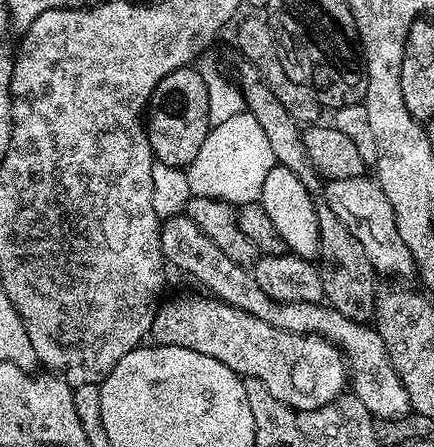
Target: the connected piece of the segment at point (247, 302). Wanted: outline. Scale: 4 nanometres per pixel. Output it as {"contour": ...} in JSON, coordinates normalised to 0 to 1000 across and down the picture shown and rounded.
{"contour":[[[424,477],[380,492],[371,510],[373,570],[399,604],[403,597],[406,604],[440,615],[461,640],[477,642],[465,647],[491,667],[544,691],[562,691],[562,700],[581,700],[581,709],[599,709],[599,718],[618,718],[618,727],[684,749],[740,749],[758,767],[774,770],[797,799],[802,839],[811,850],[811,881],[839,897],[839,915],[848,915],[864,940],[924,937],[929,928],[947,926],[940,879],[894,799],[894,781],[885,781],[876,745],[859,729],[811,718],[774,689],[740,676],[641,678],[599,647],[585,626],[583,604],[544,593],[544,584],[516,568],[477,523],[461,521],[461,512]]]}

